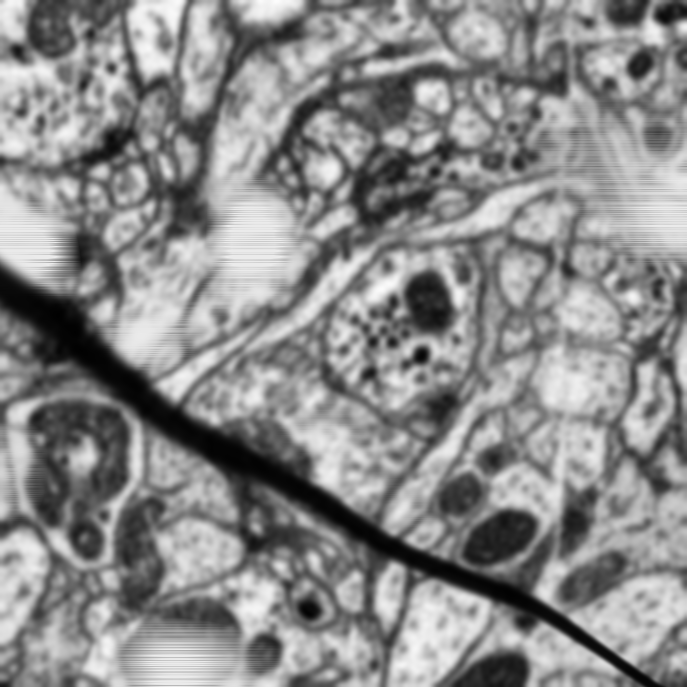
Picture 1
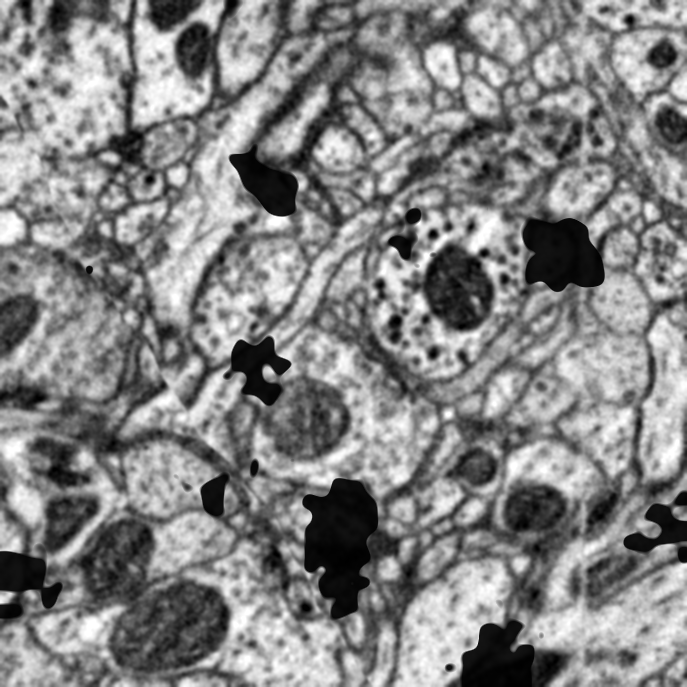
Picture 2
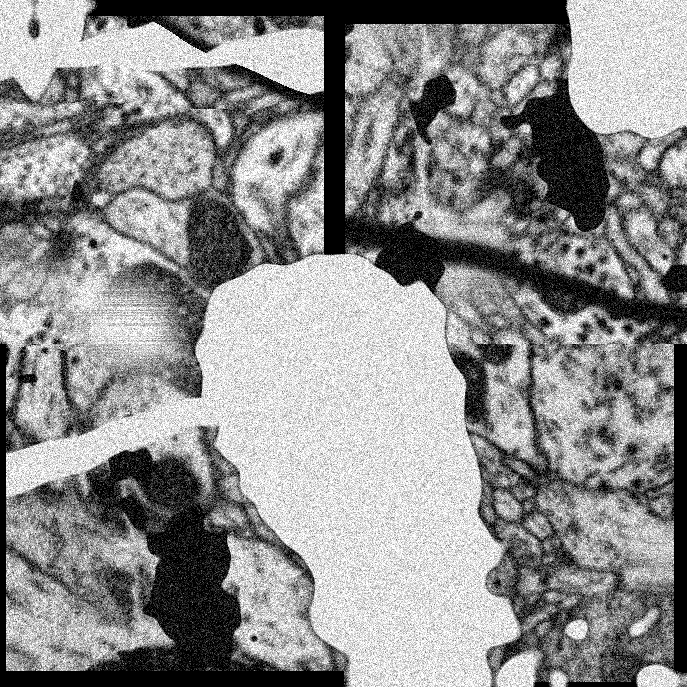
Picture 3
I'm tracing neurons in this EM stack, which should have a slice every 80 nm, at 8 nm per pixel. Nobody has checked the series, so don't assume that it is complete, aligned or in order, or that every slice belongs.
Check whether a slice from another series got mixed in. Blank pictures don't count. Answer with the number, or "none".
none

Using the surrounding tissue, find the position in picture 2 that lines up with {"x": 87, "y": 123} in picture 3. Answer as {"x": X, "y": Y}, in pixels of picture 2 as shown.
{"x": 264, "y": 474}

